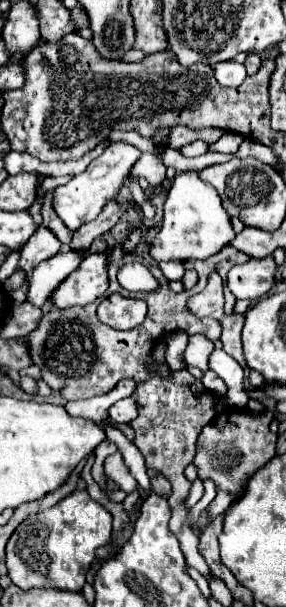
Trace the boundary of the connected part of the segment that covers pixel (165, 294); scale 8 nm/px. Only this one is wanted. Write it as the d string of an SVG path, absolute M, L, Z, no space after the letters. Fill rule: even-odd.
M225 246L219 254L207 258L207 260L197 260L195 270L199 272L199 282L191 290L183 290L179 294L169 290L169 280L163 276L159 266L153 262L149 264L149 272L157 278L159 288L153 292L141 292L139 298L143 298L149 306L147 318L141 326L121 332L115 328L109 328L101 324L95 318L95 308L97 302L87 304L87 306L75 306L75 308L65 308L65 310L55 310L43 316L39 328L31 332L27 342L31 342L31 358L33 362L41 368L43 380L59 392L65 400L83 400L83 398L95 398L101 394L107 394L117 386L119 380L131 378L135 382L147 380L147 366L151 364L149 352L157 340L161 340L167 332L173 330L185 330L187 334L197 334L203 332L207 338L217 340L221 336L221 324L213 318L197 318L193 316L187 308L185 302L189 296L201 292L207 284L209 274L217 272L223 282L227 278L227 272L235 264L245 264L249 260L247 254L235 250L233 246Z

